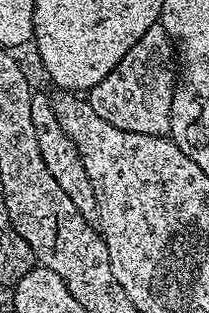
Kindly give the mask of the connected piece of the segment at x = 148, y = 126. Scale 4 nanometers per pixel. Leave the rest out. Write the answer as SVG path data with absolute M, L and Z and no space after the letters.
M160 22L153 24L142 39L127 51L110 75L90 90L92 109L121 130L168 136L177 82L176 55L176 48L166 29Z

